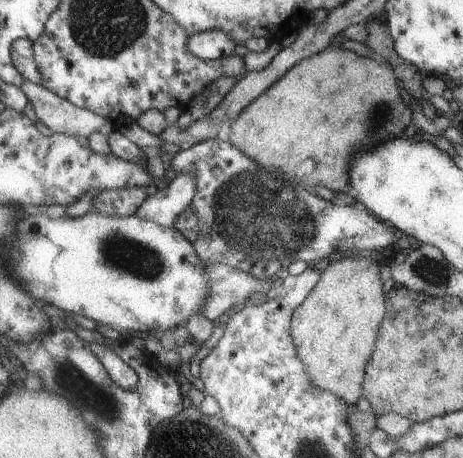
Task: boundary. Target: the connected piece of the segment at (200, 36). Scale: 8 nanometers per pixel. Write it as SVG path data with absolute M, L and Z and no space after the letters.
M209 30L209 32L199 32L189 36L186 43L186 50L195 58L202 60L217 60L231 55L235 44L231 38L227 38L225 32L219 30Z

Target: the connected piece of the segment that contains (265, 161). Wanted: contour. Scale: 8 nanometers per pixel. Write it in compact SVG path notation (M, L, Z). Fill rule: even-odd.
M327 46L323 51L299 60L260 96L251 100L230 124L227 142L265 170L281 170L289 180L293 180L293 184L317 184L333 190L333 193L345 194L350 189L350 170L347 180L347 160L351 162L349 156L373 150L383 142L397 138L409 124L409 109L407 106L403 108L396 77L389 68L385 68L385 64L376 57L357 56L355 52L341 47ZM305 160L309 160L309 166L313 162L313 170L309 170L311 176L305 170L297 172Z

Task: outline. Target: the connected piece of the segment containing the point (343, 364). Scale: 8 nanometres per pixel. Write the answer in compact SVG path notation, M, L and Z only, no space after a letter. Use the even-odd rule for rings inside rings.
M372 258L333 260L320 274L310 295L290 319L290 335L298 360L306 367L310 382L331 392L347 405L361 396L361 378L374 353L375 338L383 321L383 292L379 269Z

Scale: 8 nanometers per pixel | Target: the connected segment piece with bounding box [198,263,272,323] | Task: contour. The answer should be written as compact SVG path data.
M227 263L207 265L210 295L203 302L199 313L207 320L217 323L219 317L232 305L248 304L247 298L253 292L271 295L272 280L259 279L237 270Z

